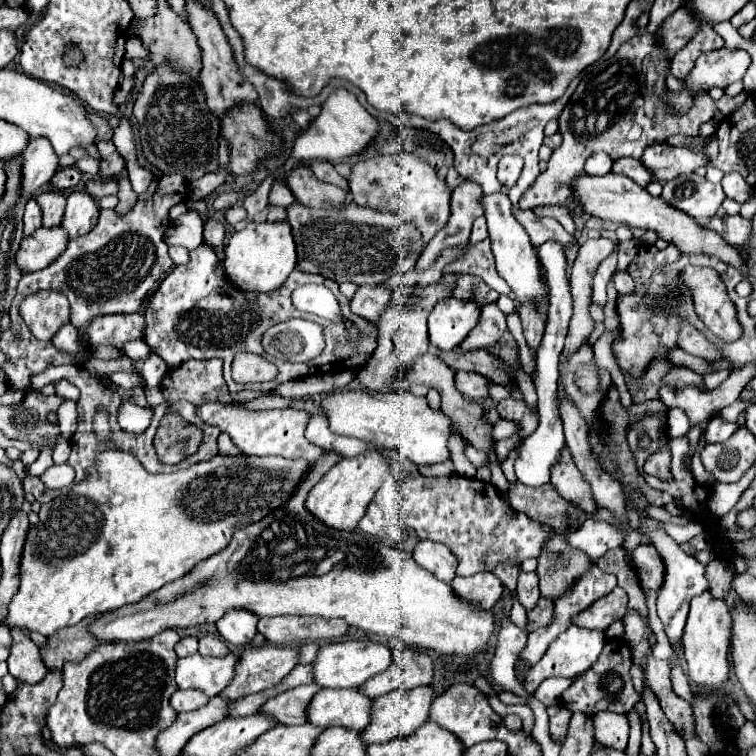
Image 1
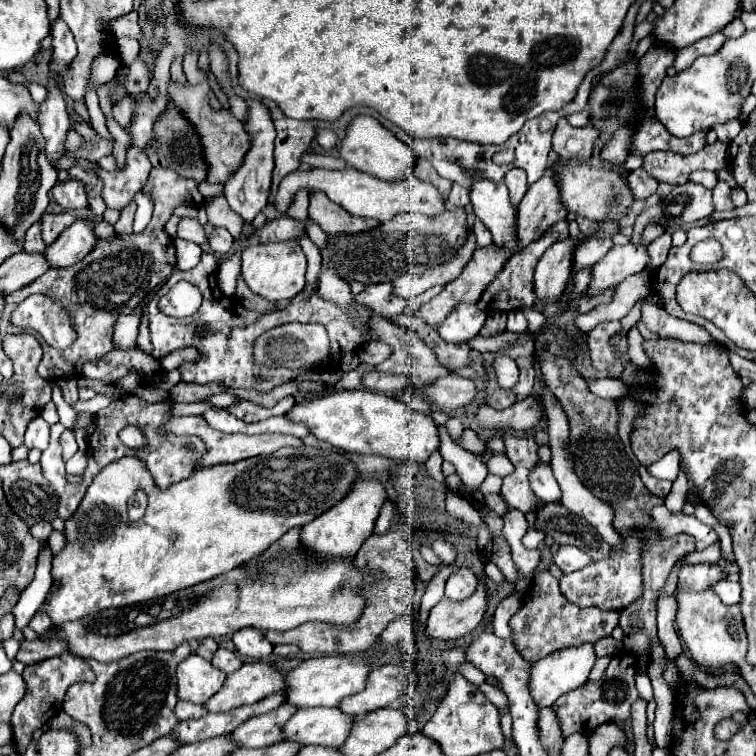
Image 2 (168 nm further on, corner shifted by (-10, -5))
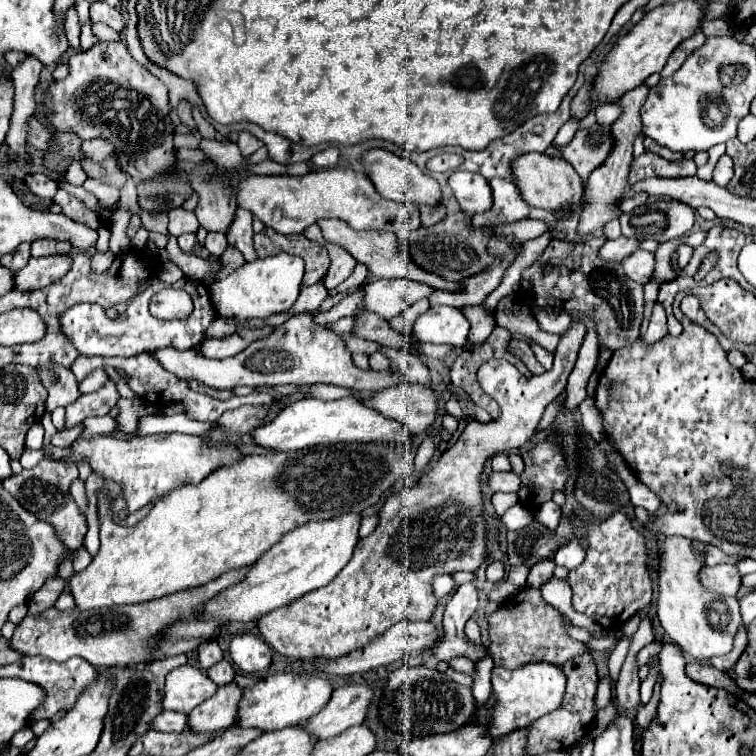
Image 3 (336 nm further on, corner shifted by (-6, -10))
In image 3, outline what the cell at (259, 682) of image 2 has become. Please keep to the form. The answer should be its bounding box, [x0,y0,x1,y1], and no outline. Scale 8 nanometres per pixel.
[188,683,244,733]

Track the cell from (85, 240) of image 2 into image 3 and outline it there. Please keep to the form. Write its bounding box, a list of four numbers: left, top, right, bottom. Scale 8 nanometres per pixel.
[16,255,72,291]

